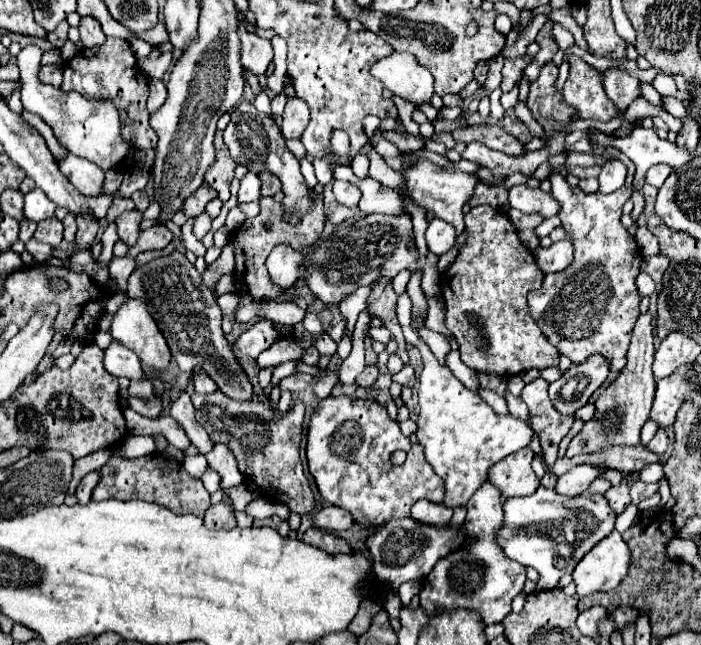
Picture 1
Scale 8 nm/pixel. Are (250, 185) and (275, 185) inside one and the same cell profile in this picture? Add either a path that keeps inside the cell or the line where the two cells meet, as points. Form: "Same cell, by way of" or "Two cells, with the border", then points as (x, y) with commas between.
Two cells, with the border (259, 174), (260, 179), (262, 180), (262, 199)

